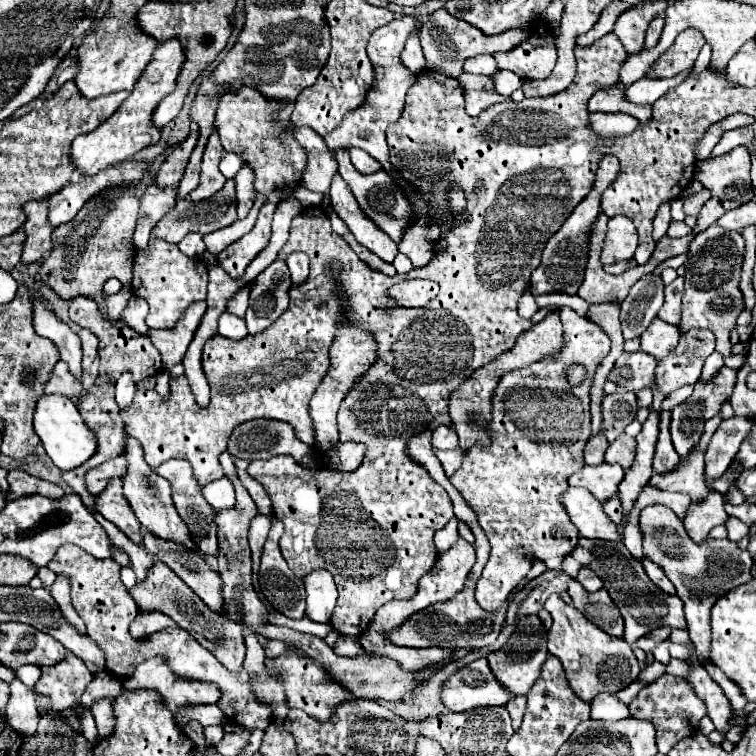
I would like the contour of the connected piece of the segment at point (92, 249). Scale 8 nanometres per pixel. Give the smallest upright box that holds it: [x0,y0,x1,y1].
[38,190,148,336]

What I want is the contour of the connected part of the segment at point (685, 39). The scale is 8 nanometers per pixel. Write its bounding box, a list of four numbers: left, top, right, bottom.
[647,28,704,80]

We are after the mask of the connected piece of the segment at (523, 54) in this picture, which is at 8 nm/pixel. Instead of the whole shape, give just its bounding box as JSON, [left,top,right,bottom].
[494,24,557,80]

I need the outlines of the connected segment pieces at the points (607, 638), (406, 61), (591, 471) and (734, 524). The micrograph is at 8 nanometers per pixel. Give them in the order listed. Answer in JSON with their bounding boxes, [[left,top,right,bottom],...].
[[548,604,666,704],[402,34,426,72],[568,464,624,502],[726,516,748,540]]

